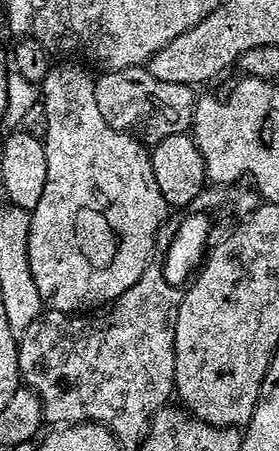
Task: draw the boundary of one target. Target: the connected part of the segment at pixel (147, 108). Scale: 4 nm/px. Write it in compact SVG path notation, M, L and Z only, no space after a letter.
M140 66L104 71L95 81L95 97L101 115L113 130L128 132L140 142L154 142L190 129L197 92L190 84L161 82L161 78L153 78L146 67Z

